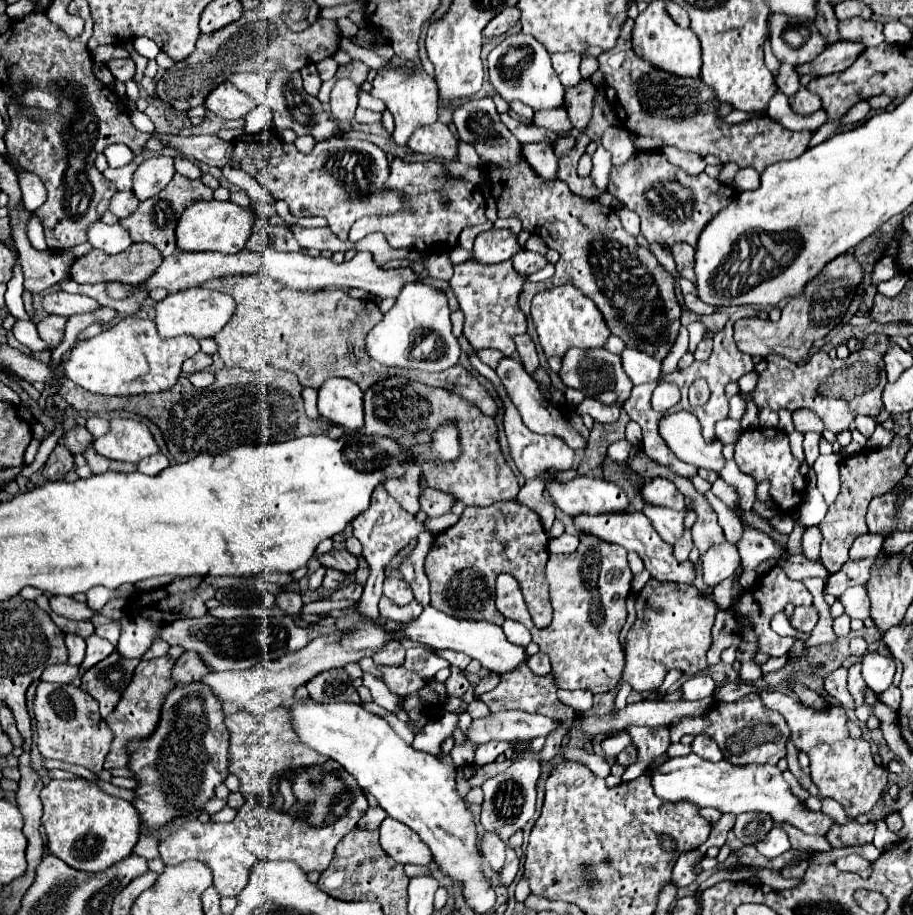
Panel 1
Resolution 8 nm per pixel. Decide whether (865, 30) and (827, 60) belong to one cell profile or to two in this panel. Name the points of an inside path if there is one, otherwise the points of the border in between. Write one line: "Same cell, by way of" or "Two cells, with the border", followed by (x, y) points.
Two cells, with the border (841, 40), (849, 42), (860, 42), (862, 45), (864, 45), (865, 48)

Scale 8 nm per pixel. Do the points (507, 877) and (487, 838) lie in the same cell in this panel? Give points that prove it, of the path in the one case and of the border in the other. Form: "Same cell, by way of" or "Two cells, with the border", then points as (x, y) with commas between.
Two cells, with the border (499, 874), (501, 873), (503, 866), (505, 865), (505, 848), (507, 847)

